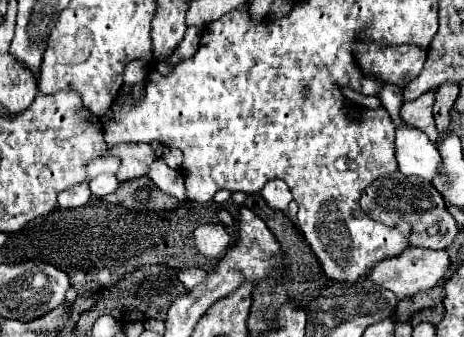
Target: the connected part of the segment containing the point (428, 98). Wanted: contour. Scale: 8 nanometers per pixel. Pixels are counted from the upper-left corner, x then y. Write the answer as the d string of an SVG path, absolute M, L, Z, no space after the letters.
M427 91L425 95L417 97L415 101L411 103L403 103L401 107L401 117L403 121L407 121L409 125L425 131L429 135L431 141L437 141L439 139L439 133L437 133L437 127L435 127L435 119L433 119L433 91Z

